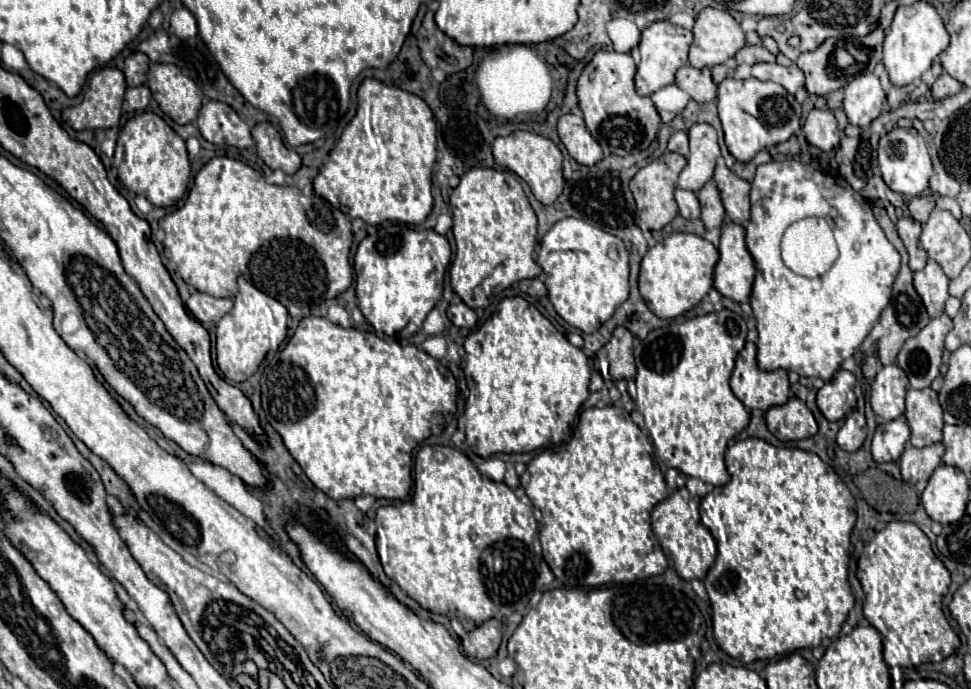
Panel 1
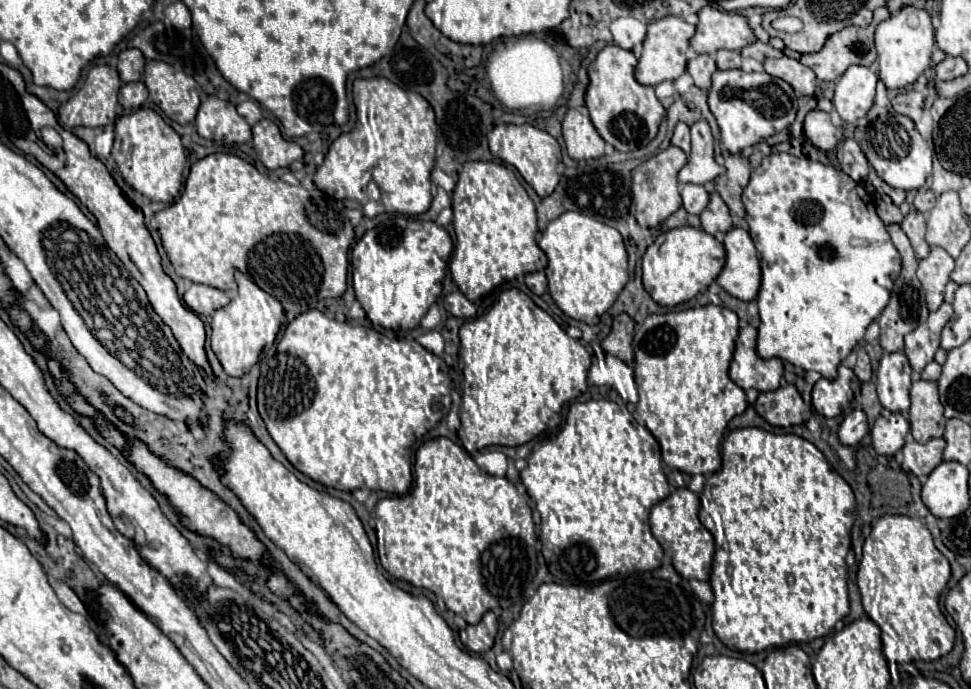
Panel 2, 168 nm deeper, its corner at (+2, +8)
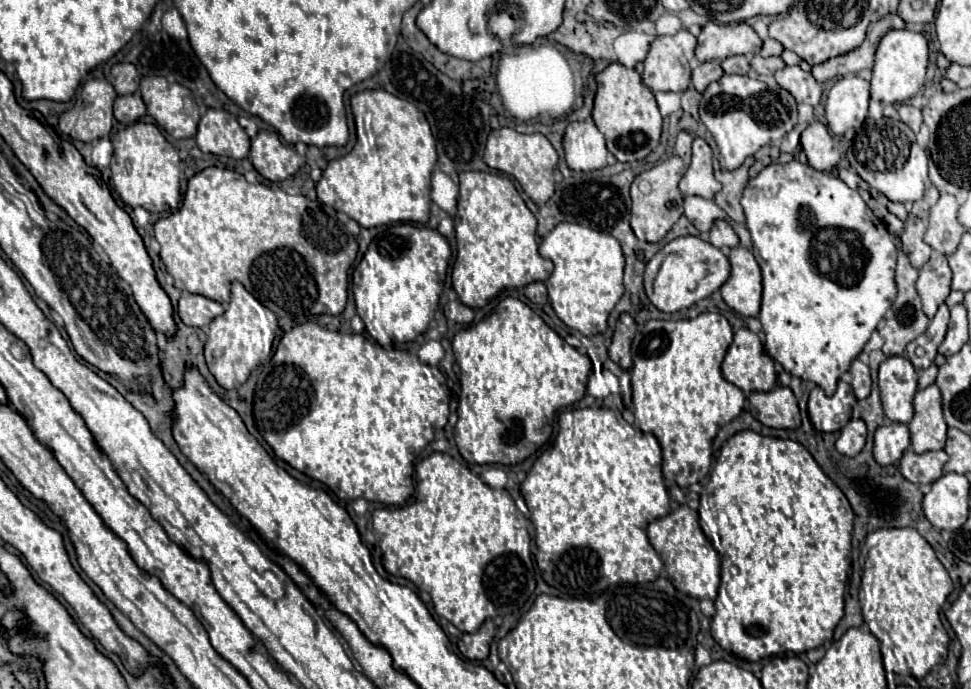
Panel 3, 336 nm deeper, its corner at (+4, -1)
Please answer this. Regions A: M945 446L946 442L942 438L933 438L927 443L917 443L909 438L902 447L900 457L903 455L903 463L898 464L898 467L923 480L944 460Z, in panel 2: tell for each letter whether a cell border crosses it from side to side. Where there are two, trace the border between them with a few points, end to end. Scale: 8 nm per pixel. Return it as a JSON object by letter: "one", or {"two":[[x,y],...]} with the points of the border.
{"A":"one"}

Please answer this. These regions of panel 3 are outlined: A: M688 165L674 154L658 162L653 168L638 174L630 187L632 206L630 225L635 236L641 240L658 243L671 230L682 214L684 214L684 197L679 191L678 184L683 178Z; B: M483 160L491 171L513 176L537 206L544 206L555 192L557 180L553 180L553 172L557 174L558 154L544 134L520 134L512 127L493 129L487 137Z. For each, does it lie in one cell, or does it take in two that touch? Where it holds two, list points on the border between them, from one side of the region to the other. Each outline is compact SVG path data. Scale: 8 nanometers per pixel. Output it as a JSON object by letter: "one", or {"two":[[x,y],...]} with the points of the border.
{"A":"one","B":"one"}

